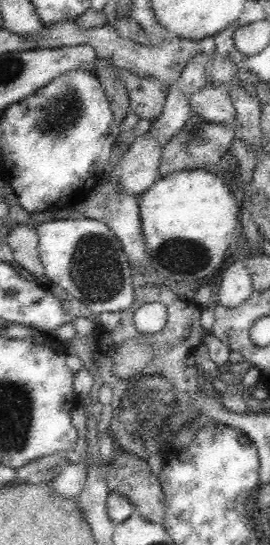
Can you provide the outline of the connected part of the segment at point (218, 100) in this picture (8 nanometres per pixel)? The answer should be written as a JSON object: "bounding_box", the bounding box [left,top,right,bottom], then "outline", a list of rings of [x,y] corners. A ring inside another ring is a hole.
{"bounding_box":[190,84,236,126],"outline":[[[206,84],[190,100],[191,112],[199,114],[204,121],[233,126],[236,120],[236,109],[229,97],[228,85]]]}

